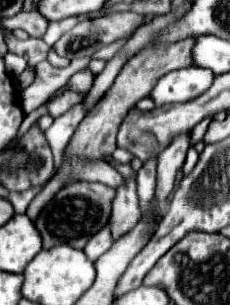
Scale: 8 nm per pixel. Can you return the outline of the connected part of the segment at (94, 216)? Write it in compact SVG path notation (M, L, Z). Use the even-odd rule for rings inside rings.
M75 181L65 185L51 203L41 211L35 227L41 233L43 249L51 249L53 245L67 243L75 249L83 249L91 235L97 233L97 229L103 229L109 223L111 217L111 201L115 197L115 189L103 185L103 183L89 183L89 181Z

